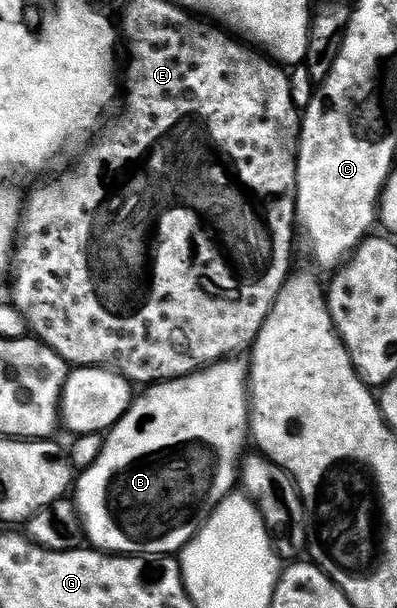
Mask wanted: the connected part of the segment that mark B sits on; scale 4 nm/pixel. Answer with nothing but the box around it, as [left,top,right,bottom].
[73,359,251,557]

